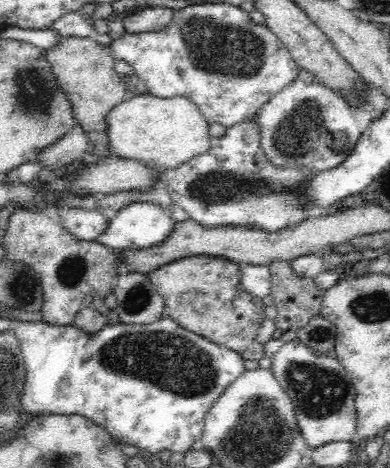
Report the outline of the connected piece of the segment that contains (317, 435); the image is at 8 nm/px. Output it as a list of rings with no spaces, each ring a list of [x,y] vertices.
[[[295,338],[275,353],[270,369],[292,402],[296,424],[307,447],[314,449],[325,443],[352,440],[357,419],[355,389],[336,358],[314,353]]]

